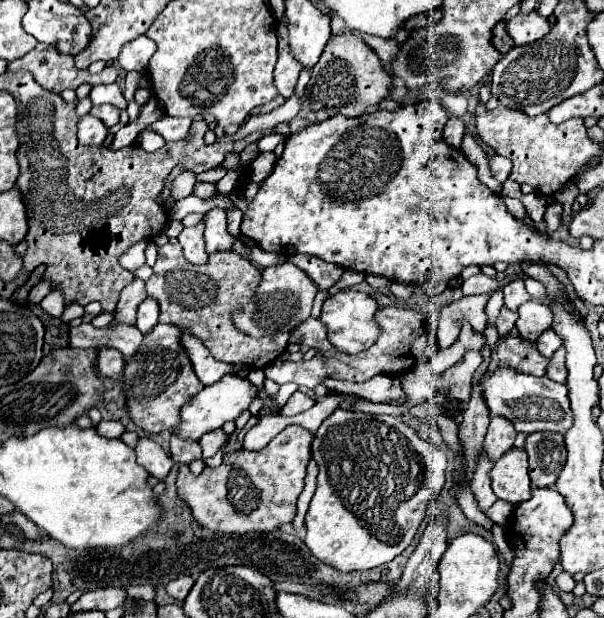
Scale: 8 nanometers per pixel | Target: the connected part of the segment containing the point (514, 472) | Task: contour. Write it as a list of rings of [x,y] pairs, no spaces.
[[[517,447],[509,449],[491,469],[491,487],[495,495],[513,505],[527,501],[531,497],[531,481],[527,467],[527,451]]]

